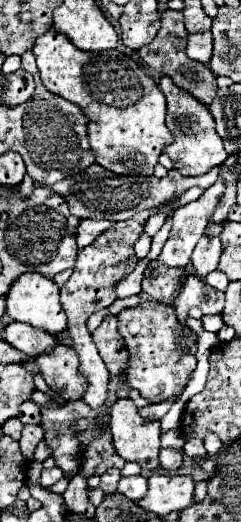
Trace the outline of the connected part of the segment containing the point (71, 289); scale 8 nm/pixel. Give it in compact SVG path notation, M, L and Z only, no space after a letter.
M163 206L153 208L153 210L143 210L143 214L135 214L135 218L129 218L125 222L115 224L113 230L103 232L93 244L81 248L79 254L77 254L77 262L75 262L73 274L67 280L67 284L61 288L61 304L63 304L63 310L65 310L67 320L69 320L69 328L67 328L69 340L71 340L73 350L79 356L79 374L85 376L85 380L87 380L87 390L83 394L83 400L89 406L93 406L93 410L103 410L103 398L107 396L109 372L107 372L103 360L97 354L97 348L95 348L95 344L91 340L91 334L85 328L85 322L87 322L87 318L93 312L99 312L99 310L103 310L103 308L107 308L107 306L111 306L115 302L117 296L115 296L113 284L119 278L127 276L137 266L137 256L133 252L133 242L143 234L145 220L151 214L159 212L161 208Z

